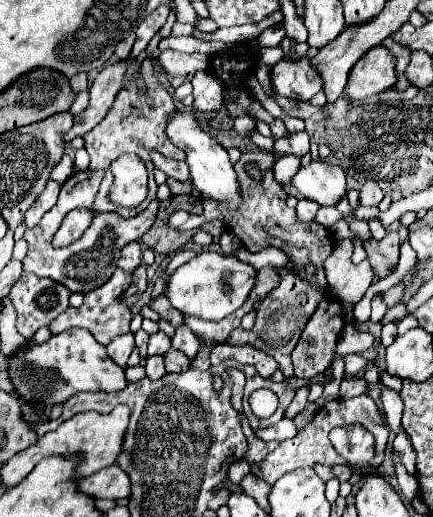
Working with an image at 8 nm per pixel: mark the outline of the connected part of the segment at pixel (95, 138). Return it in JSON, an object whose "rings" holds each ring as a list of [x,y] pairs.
{"rings":[[[143,61],[141,73],[147,81],[147,93],[139,95],[135,79],[127,81],[127,85],[119,91],[107,117],[83,137],[85,149],[91,157],[89,169],[103,169],[105,173],[109,173],[109,177],[113,177],[111,161],[115,161],[115,157],[119,157],[123,153],[135,153],[137,157],[141,157],[145,161],[147,173],[151,177],[153,163],[149,161],[149,155],[147,155],[151,149],[159,149],[165,157],[171,157],[171,159],[183,159],[183,149],[175,149],[175,145],[171,145],[171,141],[167,141],[167,133],[163,133],[163,125],[167,125],[167,113],[171,113],[171,109],[175,109],[175,103],[173,103],[169,91],[153,77],[153,61],[151,63]]]}

